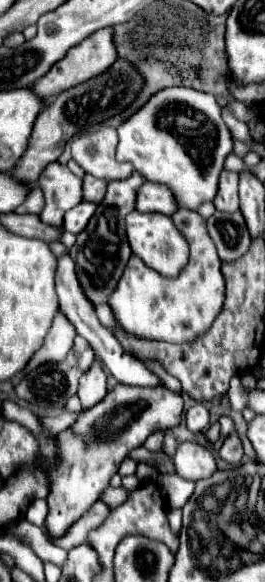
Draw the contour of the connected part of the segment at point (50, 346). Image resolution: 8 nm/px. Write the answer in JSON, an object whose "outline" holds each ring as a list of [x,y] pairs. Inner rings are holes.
{"outline":[[[57,312],[53,326],[49,328],[49,334],[43,342],[43,348],[39,348],[39,352],[35,352],[35,356],[29,360],[27,368],[23,372],[19,372],[17,378],[23,378],[27,372],[37,368],[39,364],[63,360],[63,356],[67,356],[67,352],[71,350],[73,338],[75,338],[75,328],[71,326],[71,322],[61,312]]]}

